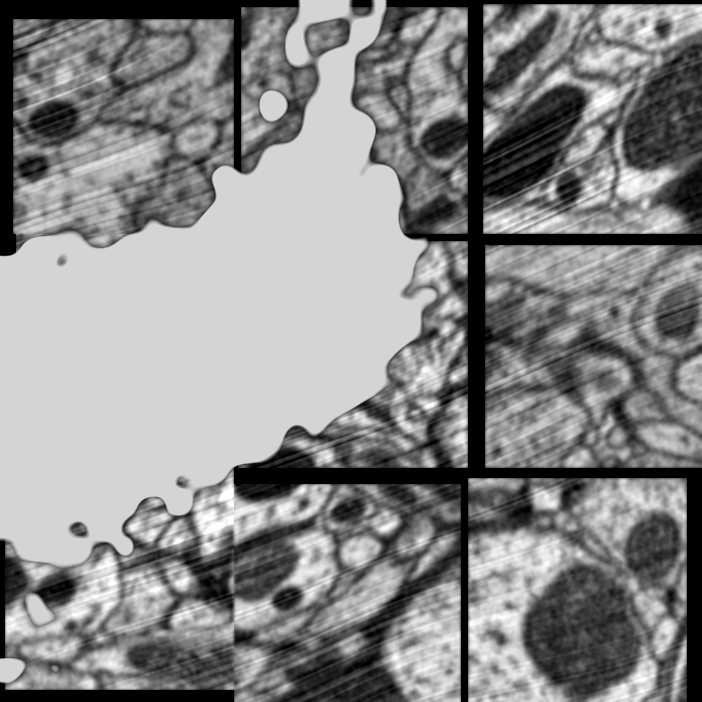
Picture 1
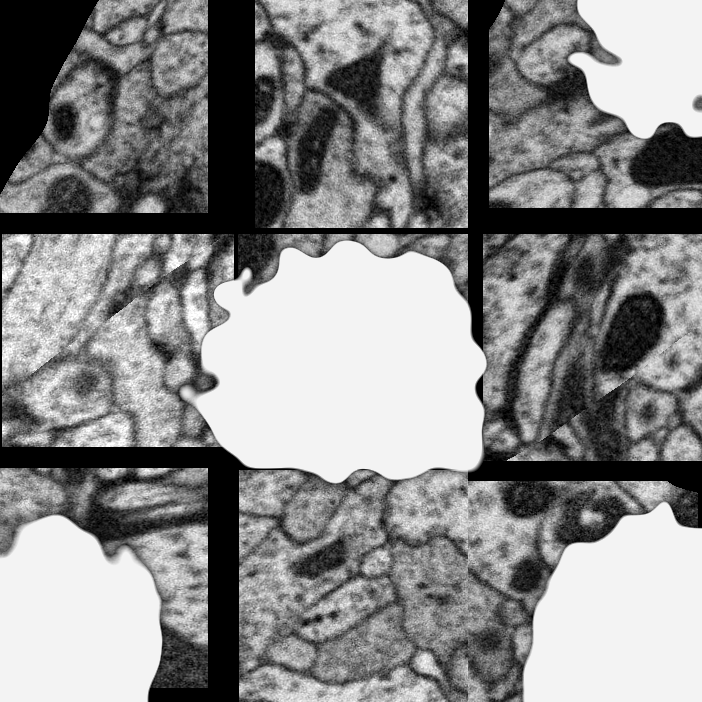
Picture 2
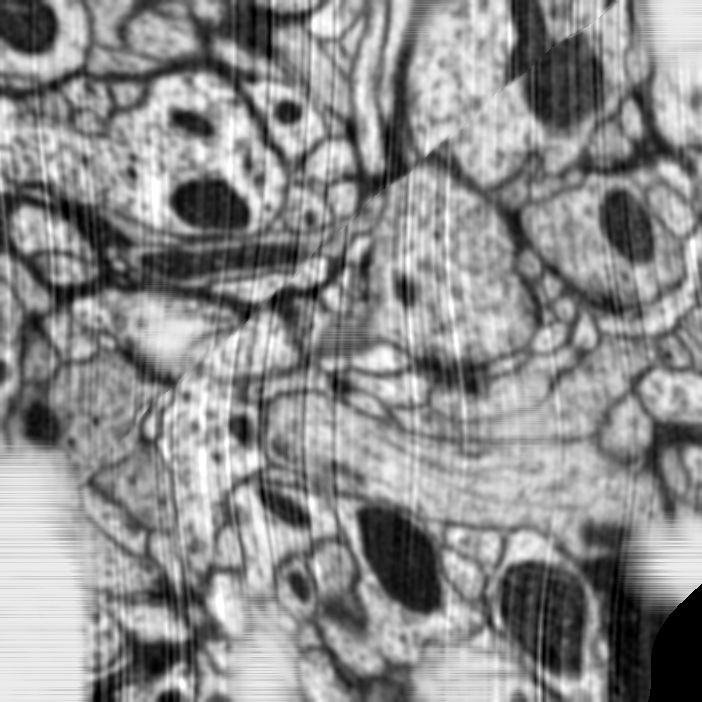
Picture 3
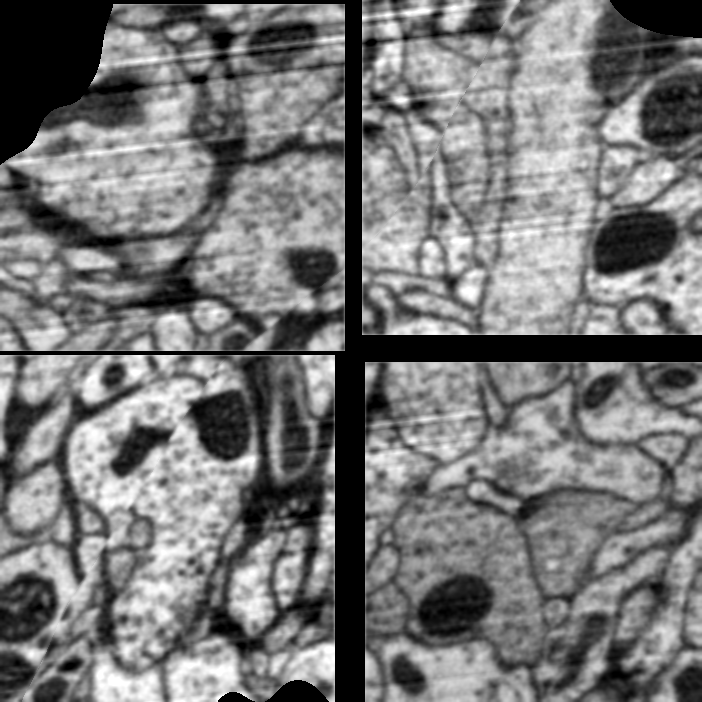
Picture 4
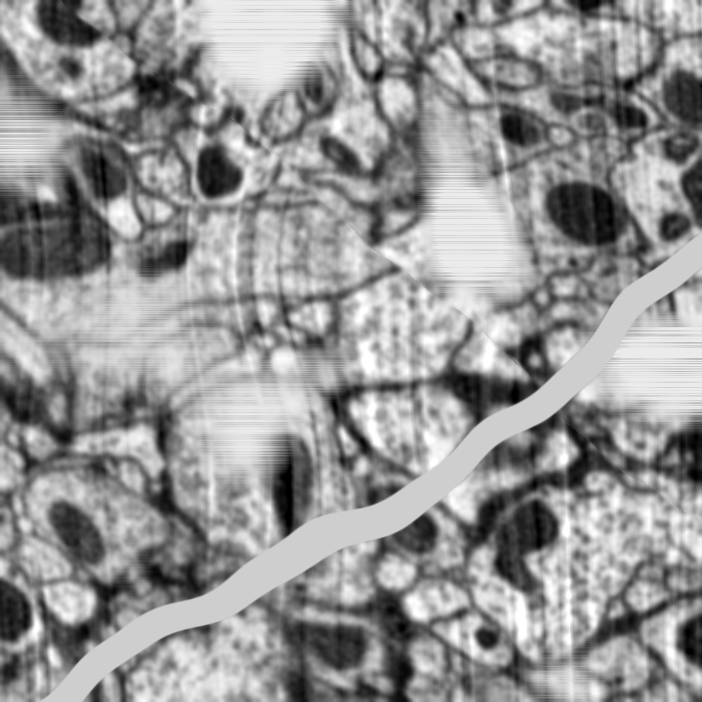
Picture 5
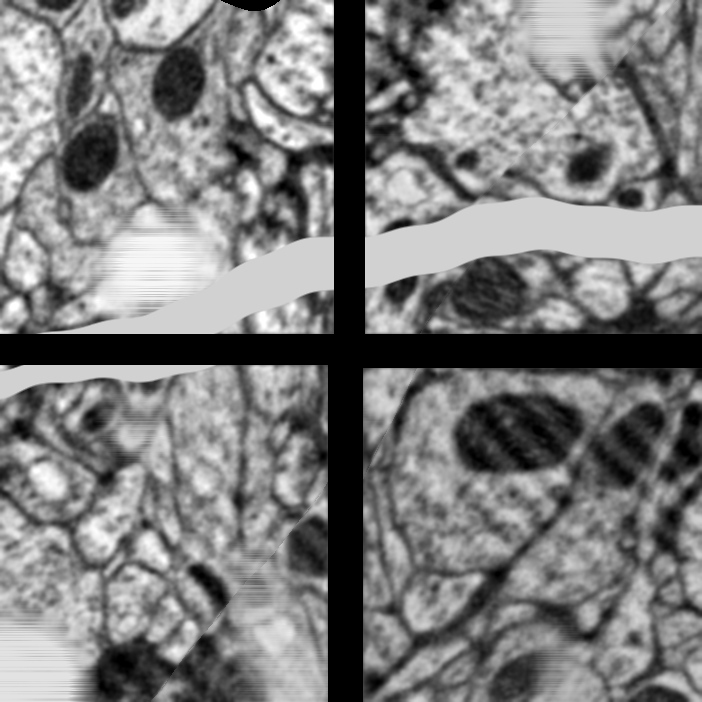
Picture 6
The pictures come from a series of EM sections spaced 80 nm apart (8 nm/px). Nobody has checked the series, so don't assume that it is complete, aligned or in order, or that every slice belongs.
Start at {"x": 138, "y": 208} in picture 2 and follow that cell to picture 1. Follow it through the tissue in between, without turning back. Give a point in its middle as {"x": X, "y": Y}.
{"x": 442, "y": 126}

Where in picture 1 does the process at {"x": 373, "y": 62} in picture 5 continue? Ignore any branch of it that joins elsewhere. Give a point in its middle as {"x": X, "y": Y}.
{"x": 379, "y": 112}

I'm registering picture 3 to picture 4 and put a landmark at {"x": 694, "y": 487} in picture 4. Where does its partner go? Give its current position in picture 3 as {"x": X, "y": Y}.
{"x": 190, "y": 594}

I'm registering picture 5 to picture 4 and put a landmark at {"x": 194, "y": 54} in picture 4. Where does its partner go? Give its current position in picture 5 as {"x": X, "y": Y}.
{"x": 116, "y": 618}

